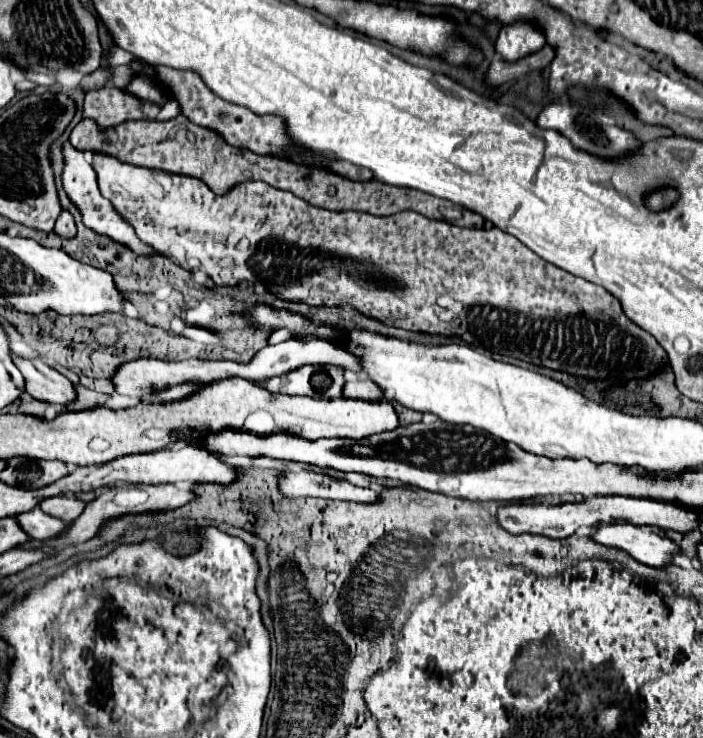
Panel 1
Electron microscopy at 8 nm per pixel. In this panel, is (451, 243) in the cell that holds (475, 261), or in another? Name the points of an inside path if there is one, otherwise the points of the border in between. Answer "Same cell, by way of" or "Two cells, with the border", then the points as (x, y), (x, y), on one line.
Same cell, by way of (461, 253)

